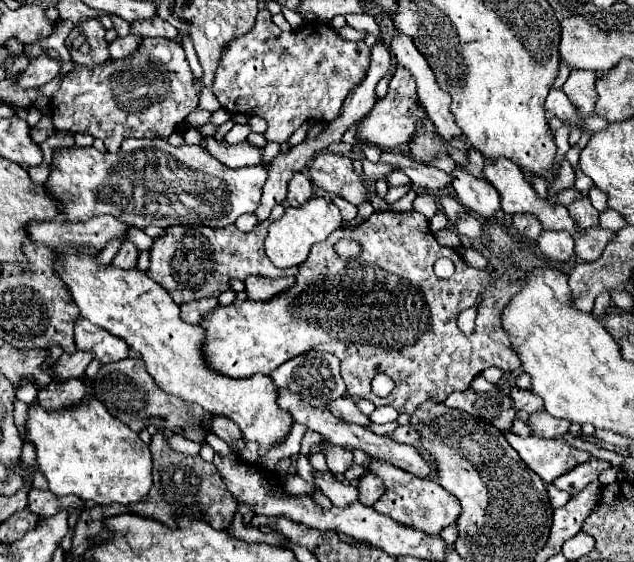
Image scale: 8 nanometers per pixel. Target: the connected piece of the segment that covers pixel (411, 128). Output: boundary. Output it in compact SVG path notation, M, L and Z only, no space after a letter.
M397 66L397 72L395 76L391 78L391 84L389 84L389 92L387 96L377 102L373 106L373 110L369 112L367 118L361 120L361 126L359 126L359 138L365 140L367 144L373 144L373 146L379 146L383 150L393 150L393 148L401 148L403 144L407 144L411 140L411 134L415 134L415 128L417 128L417 122L423 122L423 110L419 110L419 98L417 98L417 92L415 92L415 78L411 78L411 74L407 74L401 66Z

